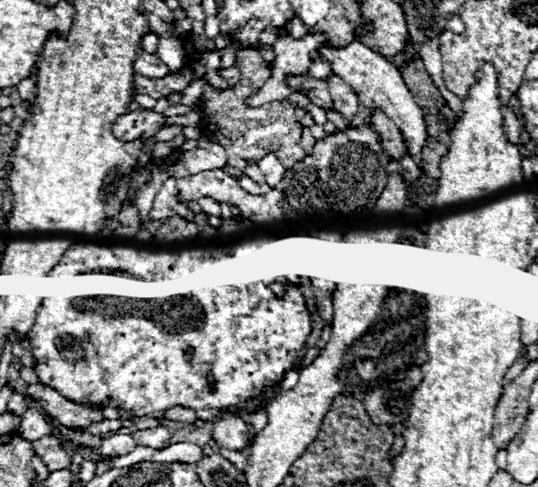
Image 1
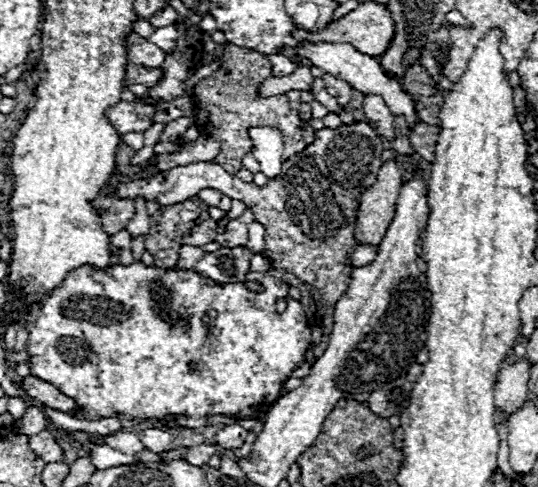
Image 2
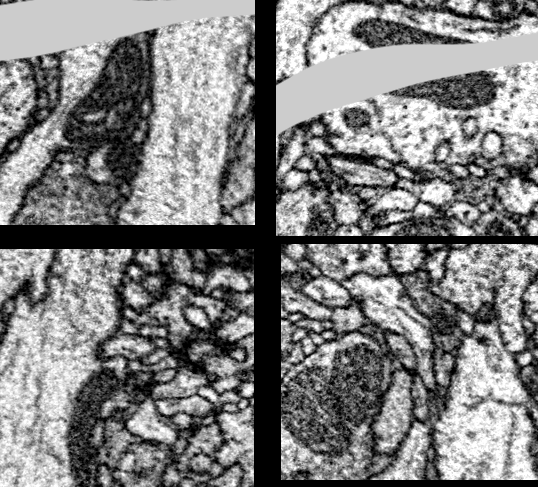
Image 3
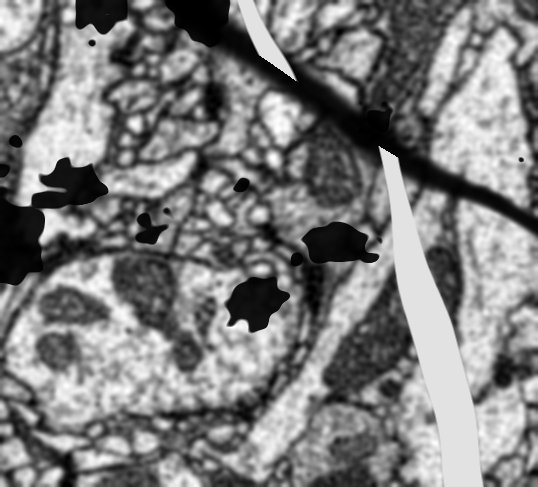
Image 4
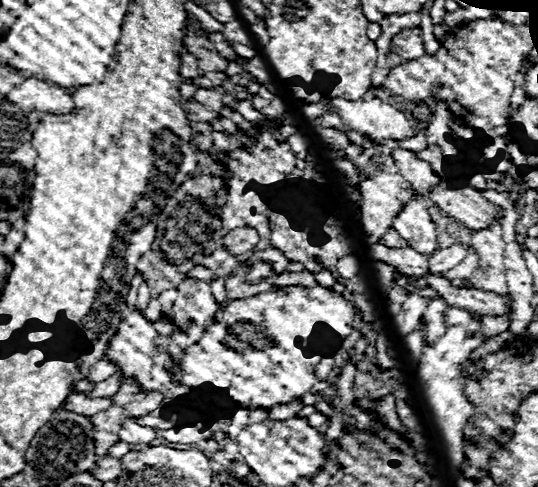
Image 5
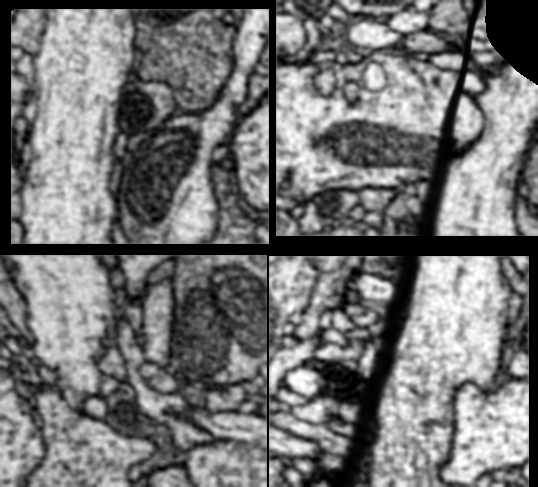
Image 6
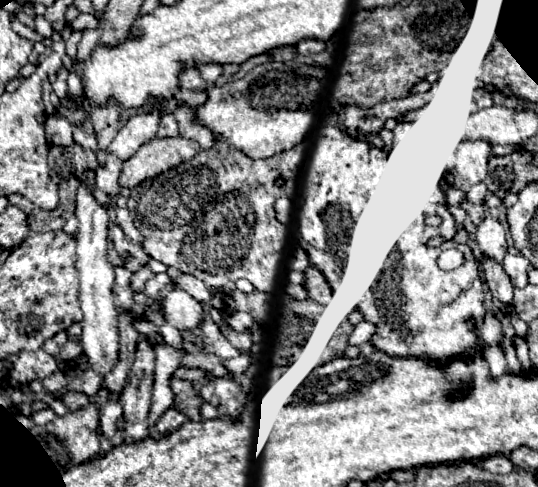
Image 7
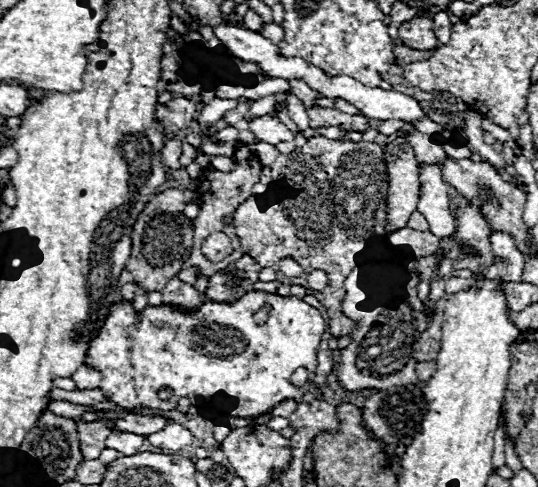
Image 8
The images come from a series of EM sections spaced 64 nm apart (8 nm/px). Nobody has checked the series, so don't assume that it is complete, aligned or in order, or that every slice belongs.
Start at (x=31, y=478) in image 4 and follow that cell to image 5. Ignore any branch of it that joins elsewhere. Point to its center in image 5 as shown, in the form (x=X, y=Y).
(x=106, y=469)

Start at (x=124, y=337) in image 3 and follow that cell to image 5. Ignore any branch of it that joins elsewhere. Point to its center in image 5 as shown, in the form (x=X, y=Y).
(x=206, y=107)

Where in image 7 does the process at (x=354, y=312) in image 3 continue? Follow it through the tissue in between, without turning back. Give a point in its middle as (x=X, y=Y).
(x=135, y=258)

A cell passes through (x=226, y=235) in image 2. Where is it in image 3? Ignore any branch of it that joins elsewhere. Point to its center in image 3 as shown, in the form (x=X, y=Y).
(x=204, y=441)

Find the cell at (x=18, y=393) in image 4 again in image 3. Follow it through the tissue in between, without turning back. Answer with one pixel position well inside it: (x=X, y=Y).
(x=358, y=175)

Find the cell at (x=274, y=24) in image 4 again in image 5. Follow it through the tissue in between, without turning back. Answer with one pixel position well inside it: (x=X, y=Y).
(x=319, y=44)

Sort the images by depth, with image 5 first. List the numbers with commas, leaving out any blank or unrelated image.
5, 8, 7, 6, 3, 1, 2, 4

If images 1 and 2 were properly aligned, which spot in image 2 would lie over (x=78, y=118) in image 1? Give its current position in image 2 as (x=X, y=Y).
(x=76, y=107)

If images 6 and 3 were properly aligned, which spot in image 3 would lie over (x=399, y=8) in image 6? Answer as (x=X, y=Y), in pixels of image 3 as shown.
(x=408, y=216)

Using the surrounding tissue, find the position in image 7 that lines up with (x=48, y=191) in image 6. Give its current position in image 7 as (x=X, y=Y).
(x=231, y=0)

